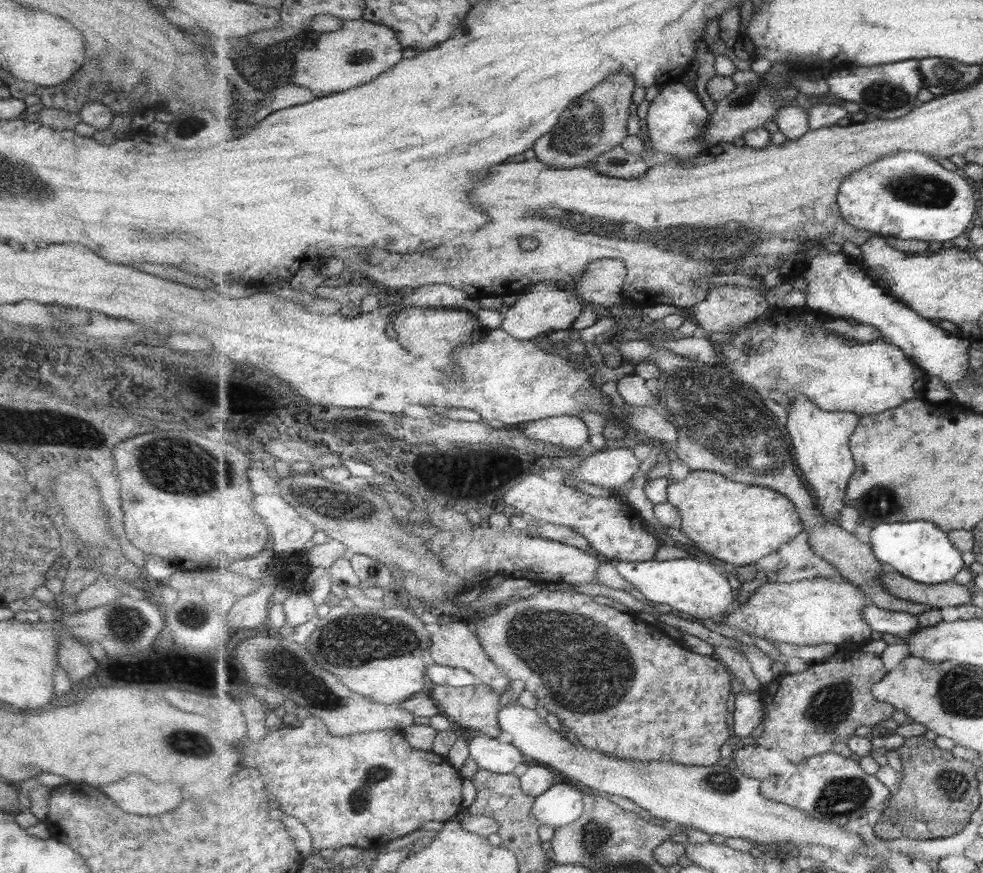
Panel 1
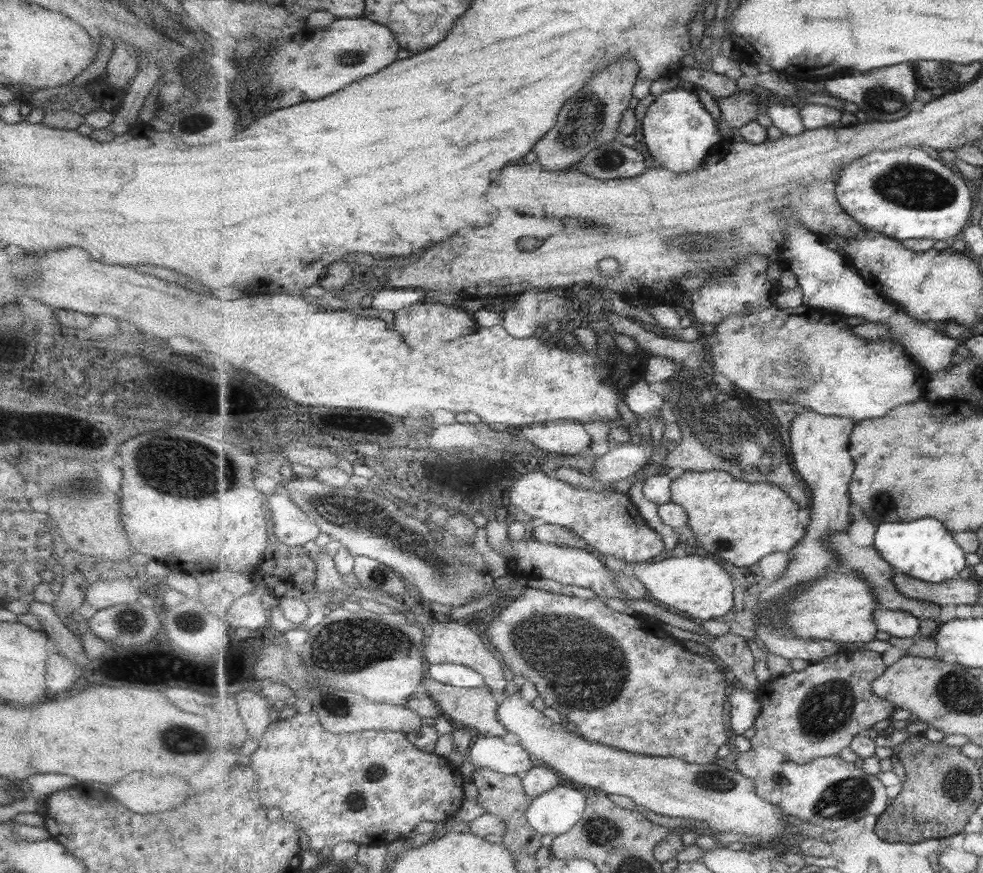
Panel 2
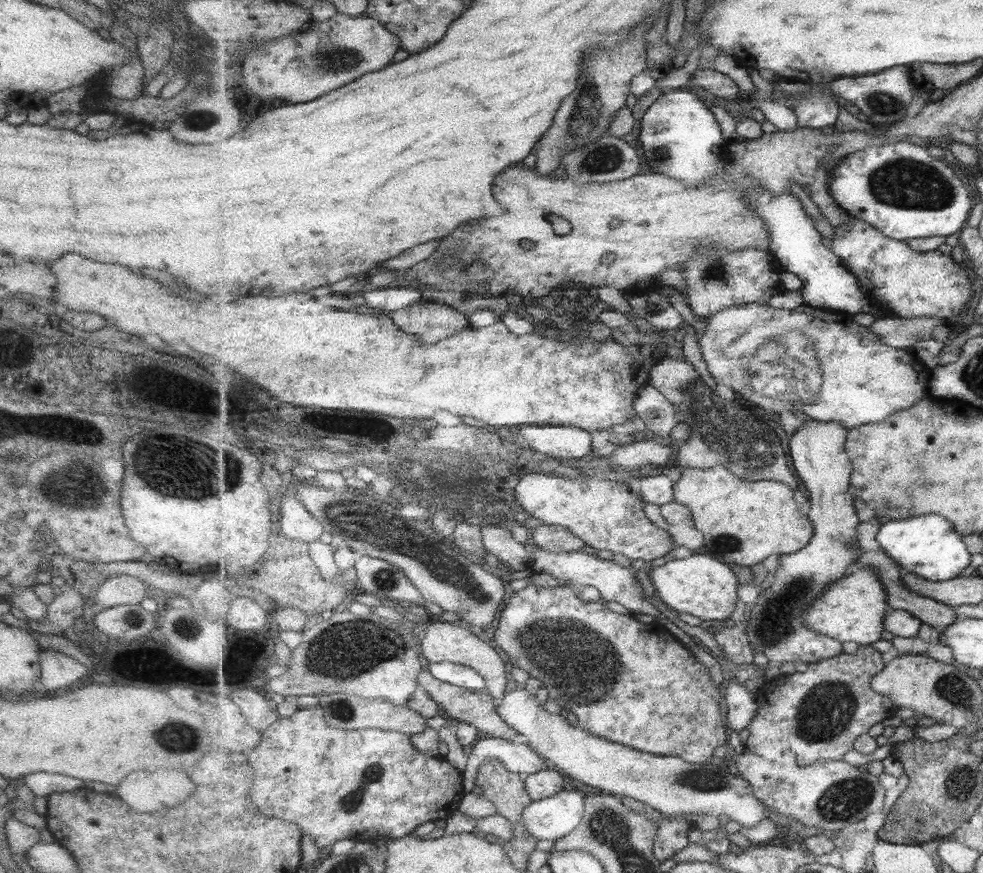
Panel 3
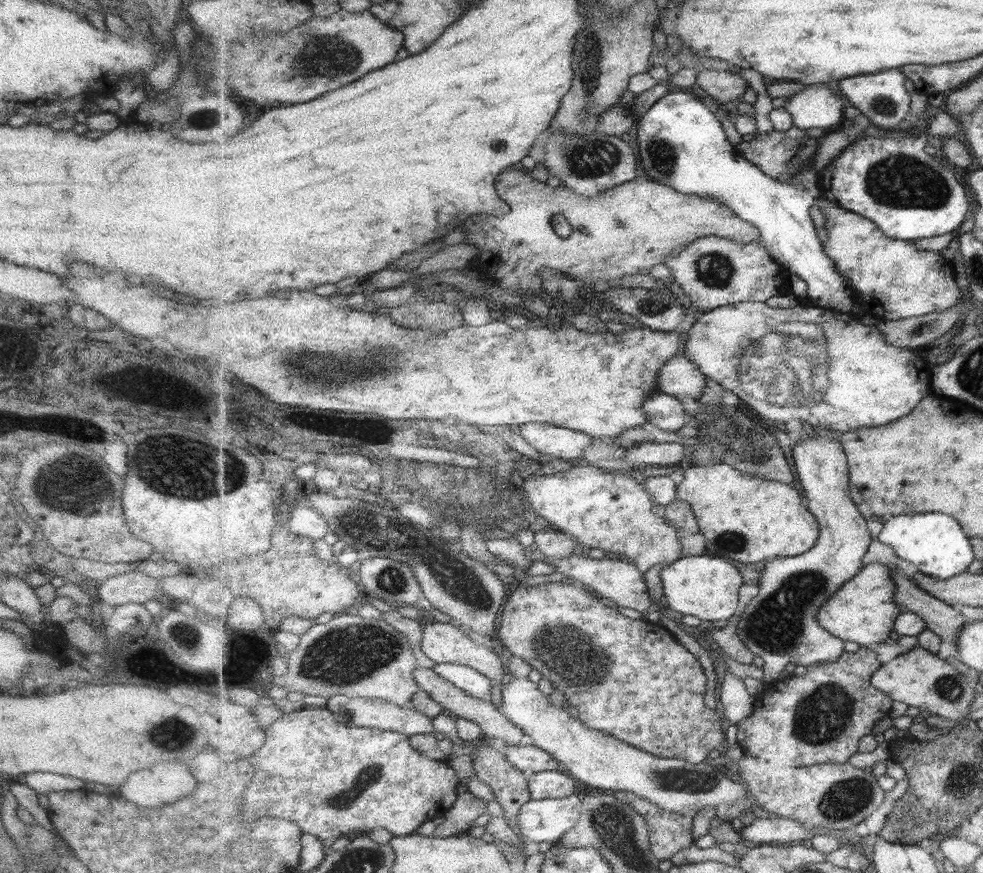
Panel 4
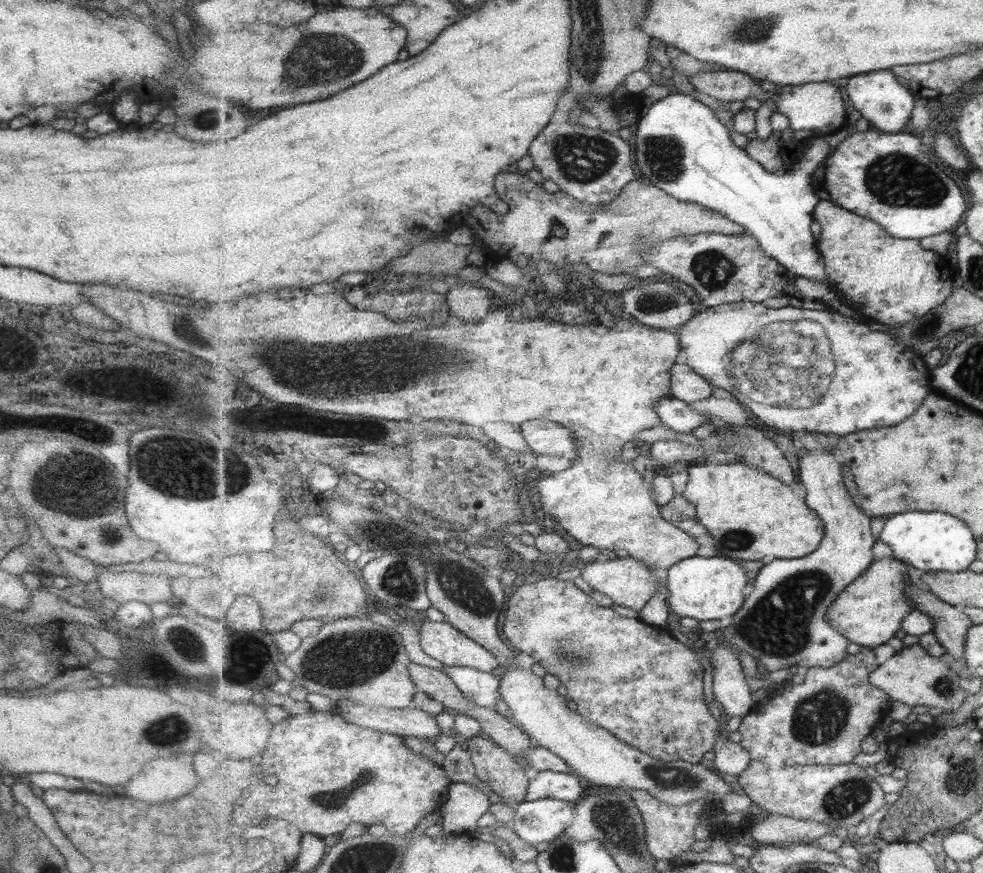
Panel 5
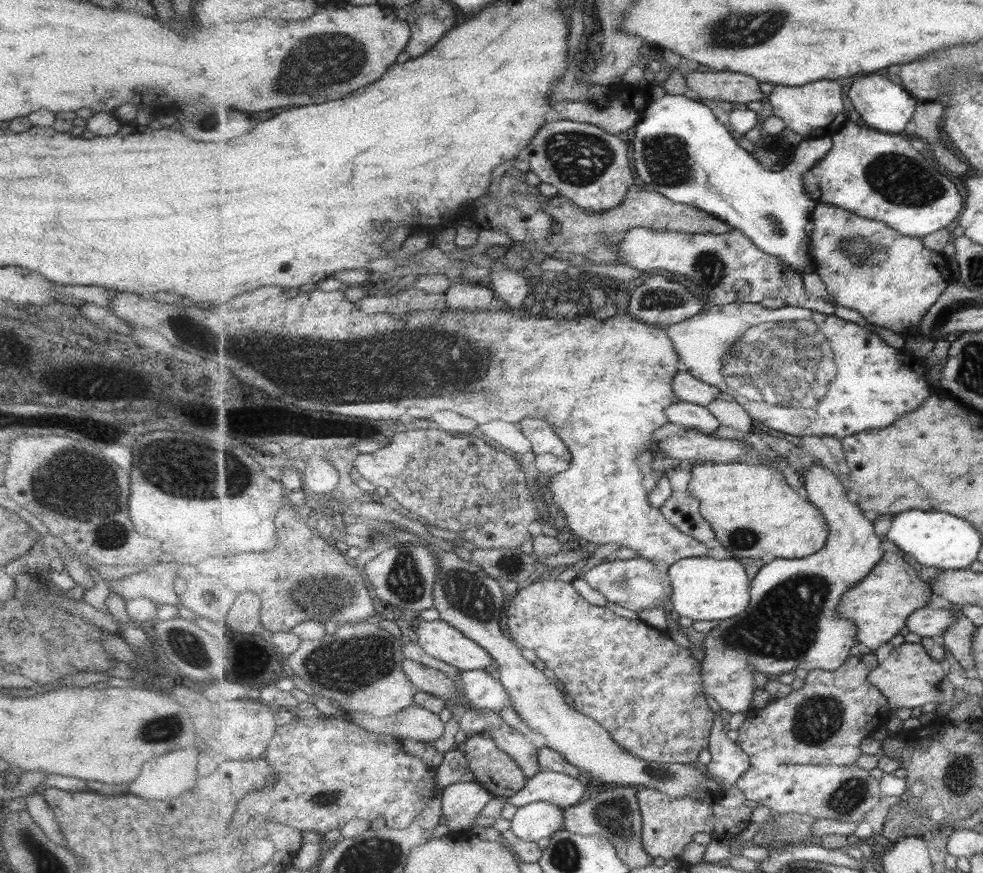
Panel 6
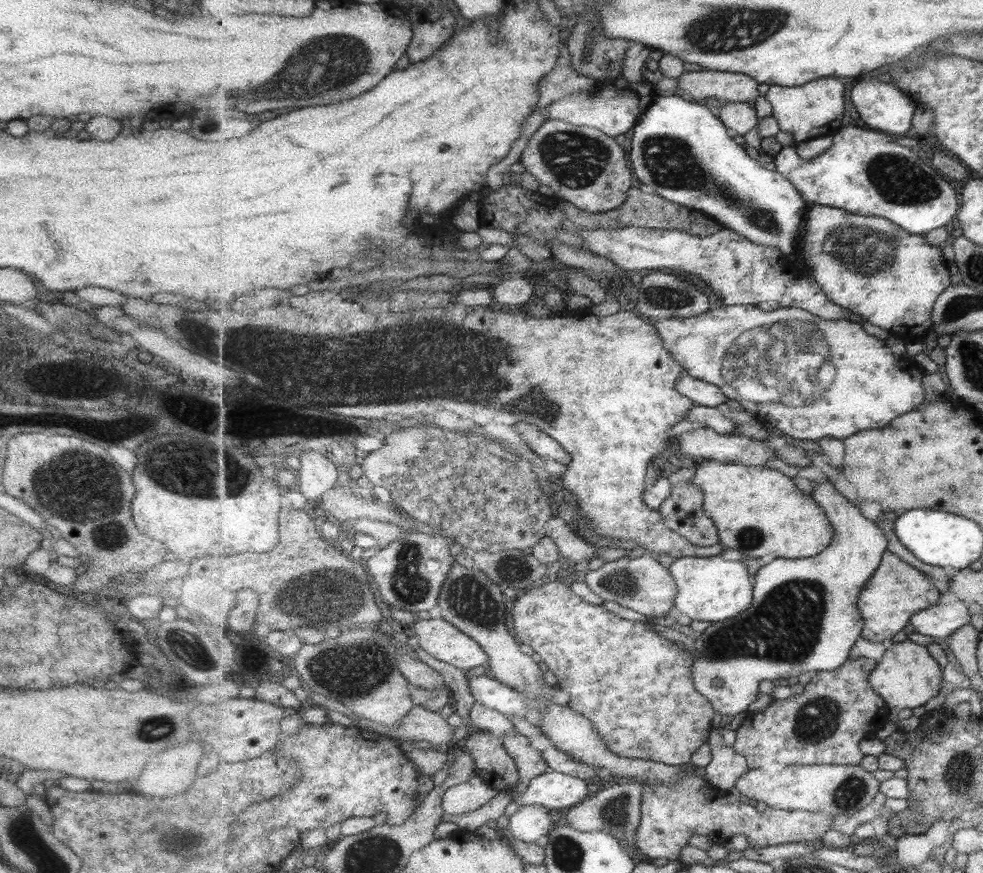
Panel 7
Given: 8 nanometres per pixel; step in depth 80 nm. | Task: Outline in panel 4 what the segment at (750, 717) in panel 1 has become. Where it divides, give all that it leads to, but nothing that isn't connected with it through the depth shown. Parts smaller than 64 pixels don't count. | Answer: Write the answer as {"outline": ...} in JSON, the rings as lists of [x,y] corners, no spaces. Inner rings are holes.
{"outline":[[[725,671],[724,680],[719,686],[723,715],[729,724],[738,726],[755,712],[754,698],[748,694],[741,678]]]}

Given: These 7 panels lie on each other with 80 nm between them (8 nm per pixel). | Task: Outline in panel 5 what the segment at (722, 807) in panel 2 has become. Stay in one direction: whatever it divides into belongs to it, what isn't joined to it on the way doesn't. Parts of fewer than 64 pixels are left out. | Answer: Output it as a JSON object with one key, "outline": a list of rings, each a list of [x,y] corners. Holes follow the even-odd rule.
{"outline":[[[507,669],[500,682],[500,694],[509,705],[512,718],[522,724],[522,730],[535,740],[536,745],[548,748],[563,758],[573,774],[583,776],[597,786],[649,791],[665,804],[673,806],[683,806],[698,800],[721,804],[727,794],[739,791],[733,781],[716,770],[705,768],[703,764],[686,760],[665,762],[631,745],[627,746],[609,730],[597,728],[597,724],[591,724],[576,710],[570,710],[567,697],[563,698],[557,691],[547,689],[543,679],[533,675],[531,670]]]}

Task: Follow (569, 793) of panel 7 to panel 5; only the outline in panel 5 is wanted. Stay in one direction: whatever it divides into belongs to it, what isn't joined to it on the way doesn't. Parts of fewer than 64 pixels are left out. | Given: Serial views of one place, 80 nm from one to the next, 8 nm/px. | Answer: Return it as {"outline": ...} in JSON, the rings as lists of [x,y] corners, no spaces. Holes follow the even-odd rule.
{"outline":[[[457,738],[459,744],[448,754],[441,766],[449,773],[449,778],[453,783],[464,782],[471,786],[478,786],[491,800],[491,804],[504,802],[504,798],[499,796],[494,788],[484,780],[481,780],[476,773],[476,766],[471,758],[470,752],[463,750],[461,738]],[[540,771],[530,780],[527,801],[555,799],[560,801],[580,801],[583,788],[578,775],[553,771]]]}

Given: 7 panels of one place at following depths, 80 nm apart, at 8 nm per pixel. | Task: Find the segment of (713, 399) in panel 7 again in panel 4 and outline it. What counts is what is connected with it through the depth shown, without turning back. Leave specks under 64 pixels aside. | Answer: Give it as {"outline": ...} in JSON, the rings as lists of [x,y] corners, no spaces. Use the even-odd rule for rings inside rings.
{"outline":[[[674,357],[669,360],[659,373],[659,389],[670,396],[689,396],[697,401],[705,394],[708,378],[700,372],[699,366],[685,357]]]}

